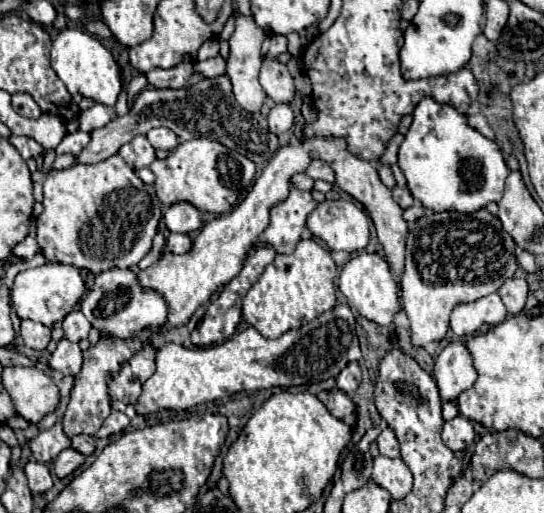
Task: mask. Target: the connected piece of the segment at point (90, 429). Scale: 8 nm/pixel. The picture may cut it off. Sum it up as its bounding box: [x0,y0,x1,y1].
[62,329,150,437]

